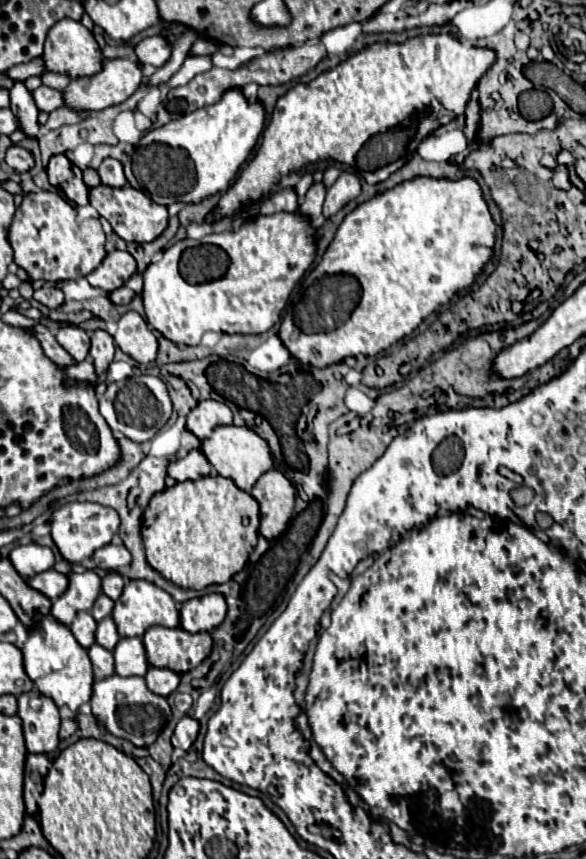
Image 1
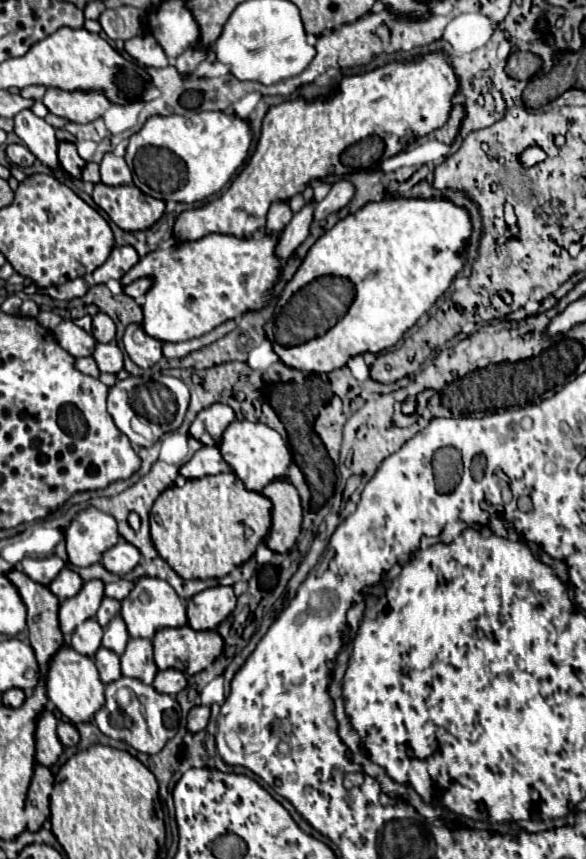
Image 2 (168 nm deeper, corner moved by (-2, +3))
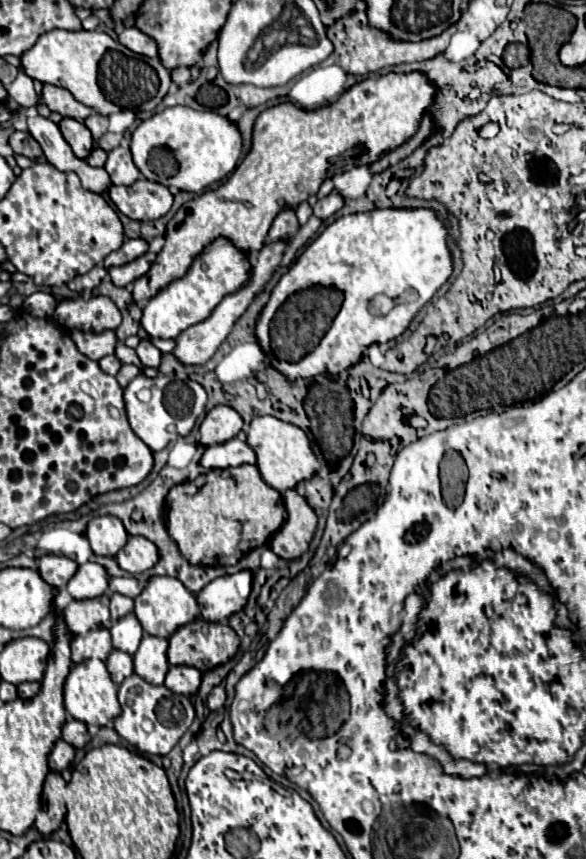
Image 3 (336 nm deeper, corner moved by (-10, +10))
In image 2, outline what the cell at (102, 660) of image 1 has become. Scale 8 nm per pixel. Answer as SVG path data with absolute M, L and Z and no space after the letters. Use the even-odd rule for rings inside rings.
M100 647L98 653L94 655L94 663L98 667L100 681L104 685L108 685L108 683L112 683L112 681L122 677L122 673L120 673L120 657L116 653L110 653L110 649Z

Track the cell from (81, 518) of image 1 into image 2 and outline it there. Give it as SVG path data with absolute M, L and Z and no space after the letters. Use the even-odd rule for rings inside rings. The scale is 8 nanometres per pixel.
M88 507L66 529L68 559L76 567L88 567L100 563L106 549L120 539L116 521L100 509Z

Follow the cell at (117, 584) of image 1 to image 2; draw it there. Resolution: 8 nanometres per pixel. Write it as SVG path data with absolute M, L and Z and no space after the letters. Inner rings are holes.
M118 579L118 581L106 585L106 597L112 597L112 599L122 601L122 599L128 597L128 593L132 591L132 587L134 587L134 585L132 585L130 581L126 581L126 579Z

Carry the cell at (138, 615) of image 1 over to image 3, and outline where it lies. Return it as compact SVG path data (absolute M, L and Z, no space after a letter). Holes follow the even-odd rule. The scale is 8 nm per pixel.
M152 576L148 580L146 588L142 590L142 594L138 594L138 598L134 598L134 614L140 620L144 632L148 632L152 636L170 638L178 626L192 622L200 614L200 608L198 608L196 596L190 590L186 590L180 580L176 580L172 576Z

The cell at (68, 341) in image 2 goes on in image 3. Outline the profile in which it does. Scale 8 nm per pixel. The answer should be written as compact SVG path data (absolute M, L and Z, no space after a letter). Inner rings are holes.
M70 330L70 336L74 338L78 350L88 356L90 360L100 360L106 354L114 352L116 346L116 334L112 330L104 330L104 332L92 332L92 330Z

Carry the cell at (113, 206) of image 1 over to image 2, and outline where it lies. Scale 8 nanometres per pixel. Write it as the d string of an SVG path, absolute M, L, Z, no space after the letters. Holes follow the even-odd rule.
M94 185L94 203L124 231L144 231L164 215L164 201L144 195L134 185Z

